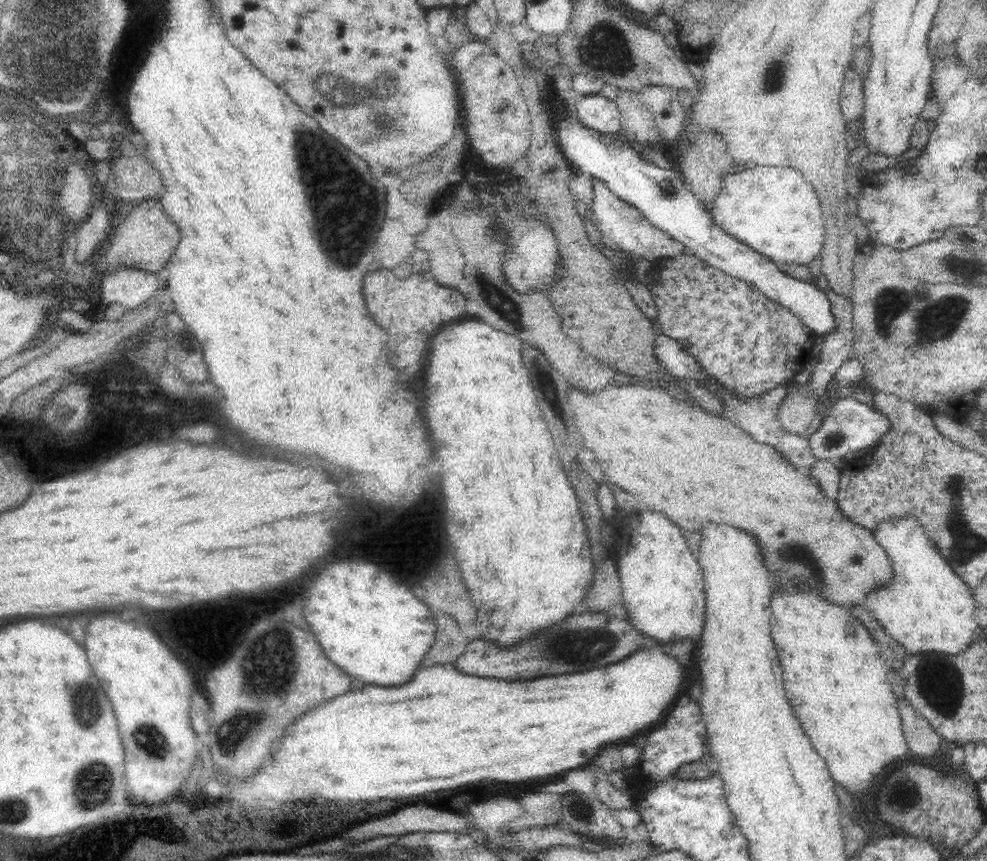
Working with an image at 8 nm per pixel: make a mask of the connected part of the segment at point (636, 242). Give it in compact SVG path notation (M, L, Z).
M601 180L594 181L594 224L602 234L604 240L612 247L623 252L640 255L641 257L656 260L674 260L688 251L682 243L672 240L666 233L654 228L640 211L632 208L629 204L618 200Z

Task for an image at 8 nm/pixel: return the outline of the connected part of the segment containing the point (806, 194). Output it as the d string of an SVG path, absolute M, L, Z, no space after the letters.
M756 166L734 176L726 176L710 213L724 233L776 264L792 262L808 266L808 262L814 262L822 250L824 218L818 196L812 184L792 168Z

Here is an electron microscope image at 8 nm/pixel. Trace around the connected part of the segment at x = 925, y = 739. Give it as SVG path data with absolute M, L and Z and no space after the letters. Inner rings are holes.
M903 697L896 702L900 712L901 729L910 752L918 752L920 756L933 754L938 750L941 737L937 736L930 723Z

